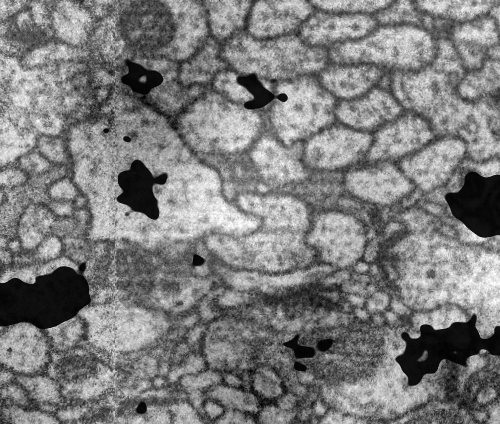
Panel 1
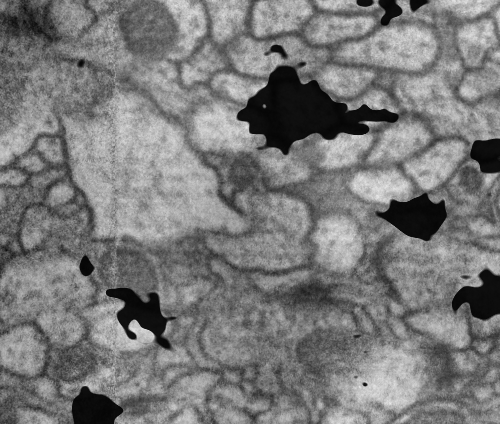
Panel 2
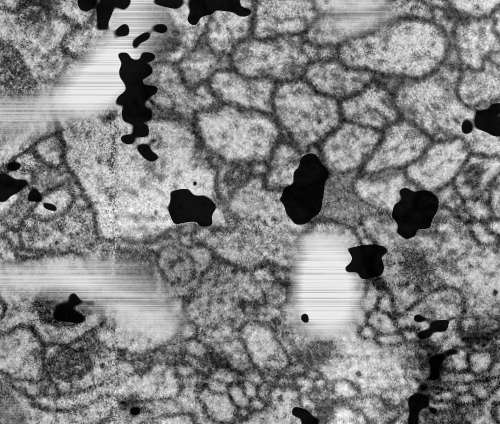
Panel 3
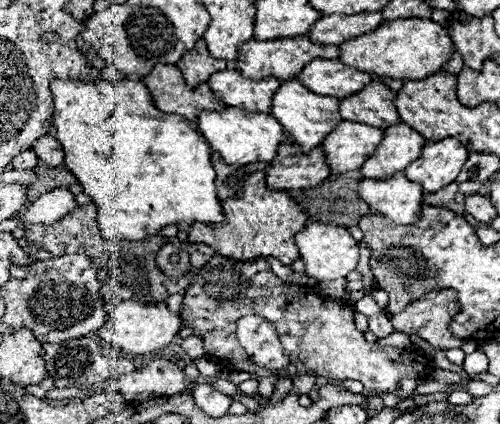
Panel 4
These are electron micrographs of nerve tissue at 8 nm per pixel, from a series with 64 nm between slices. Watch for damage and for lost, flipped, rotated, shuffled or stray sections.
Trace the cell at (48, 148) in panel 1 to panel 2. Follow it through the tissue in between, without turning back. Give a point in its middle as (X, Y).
(52, 149)

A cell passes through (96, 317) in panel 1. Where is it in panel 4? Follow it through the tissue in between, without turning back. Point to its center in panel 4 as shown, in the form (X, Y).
(140, 329)

